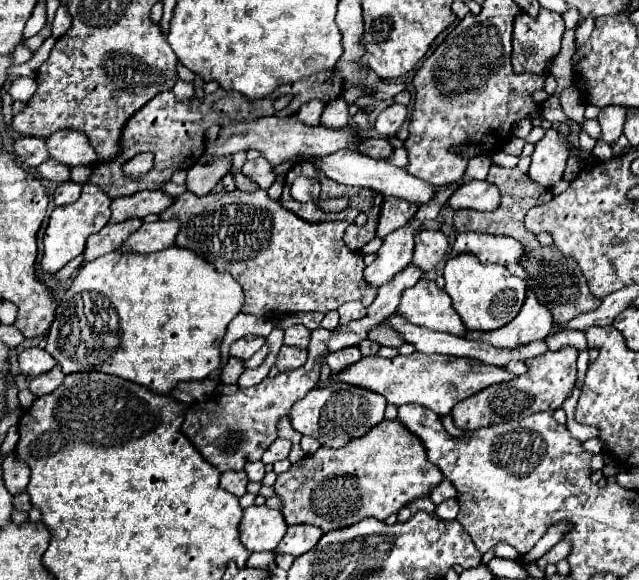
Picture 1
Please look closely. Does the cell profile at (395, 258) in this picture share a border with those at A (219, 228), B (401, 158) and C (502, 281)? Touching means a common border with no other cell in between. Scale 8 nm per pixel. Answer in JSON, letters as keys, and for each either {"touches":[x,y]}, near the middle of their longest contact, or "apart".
{"A":{"touches":[365,281]},"B":"apart","C":"apart"}

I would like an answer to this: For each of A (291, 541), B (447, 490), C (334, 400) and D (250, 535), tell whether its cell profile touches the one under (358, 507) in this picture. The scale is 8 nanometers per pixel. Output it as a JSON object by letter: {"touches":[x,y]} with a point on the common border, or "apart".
{"A":{"touches":[308,524]},"B":{"touches":[433,487]},"C":{"touches":[353,438]},"D":{"touches":[284,518]}}

